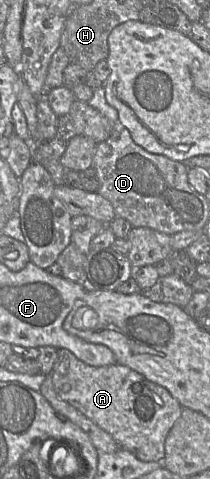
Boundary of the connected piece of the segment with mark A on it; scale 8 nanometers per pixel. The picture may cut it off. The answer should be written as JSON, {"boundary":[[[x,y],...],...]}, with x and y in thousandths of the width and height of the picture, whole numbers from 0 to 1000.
{"boundary":[[[271,729],[271,752],[238,779],[276,827],[381,858],[562,925],[681,965],[771,965],[786,952],[790,912],[867,862],[871,850],[776,808],[700,793],[681,783],[581,760],[443,766],[362,747],[319,729]]]}

